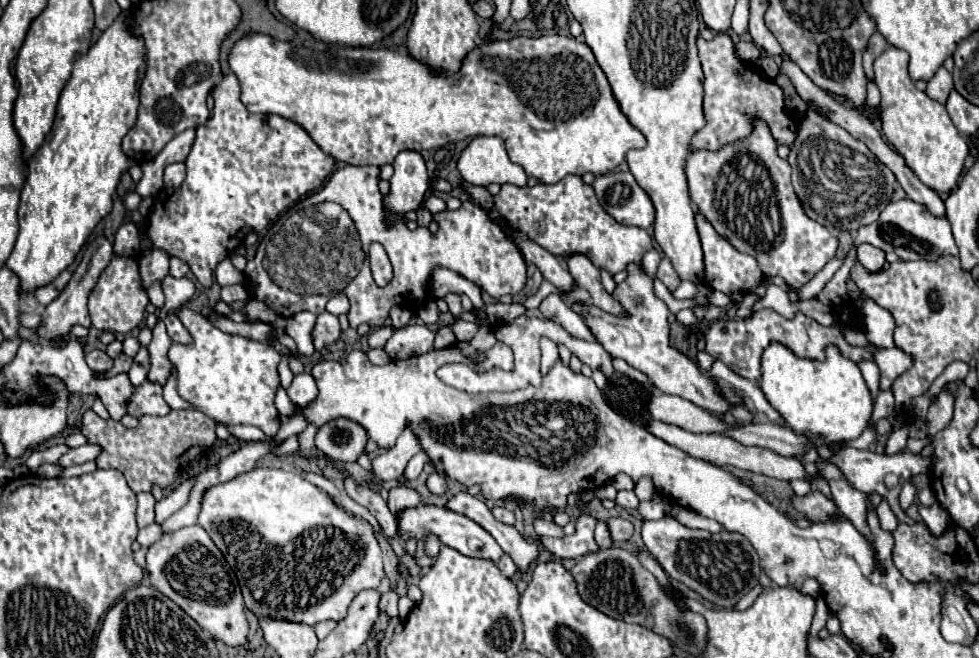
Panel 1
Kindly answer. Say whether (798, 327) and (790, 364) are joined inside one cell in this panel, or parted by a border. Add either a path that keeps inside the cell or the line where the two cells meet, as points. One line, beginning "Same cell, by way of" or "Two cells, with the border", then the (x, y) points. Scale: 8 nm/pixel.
Two cells, with the border (766, 348), (771, 342), (778, 342), (789, 348), (799, 358), (819, 361)

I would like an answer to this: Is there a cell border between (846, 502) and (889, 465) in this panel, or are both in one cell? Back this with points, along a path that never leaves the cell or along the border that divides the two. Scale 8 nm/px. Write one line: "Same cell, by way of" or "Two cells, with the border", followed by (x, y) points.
Two cells, with the border (827, 461), (832, 462), (840, 469), (853, 488), (866, 494), (877, 493), (882, 496), (883, 500)

